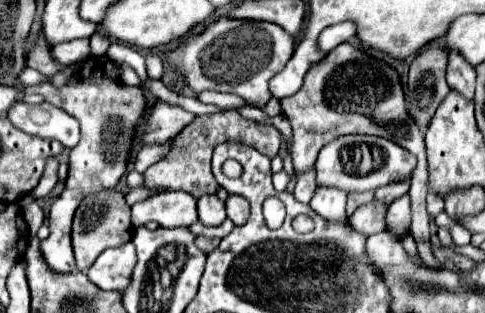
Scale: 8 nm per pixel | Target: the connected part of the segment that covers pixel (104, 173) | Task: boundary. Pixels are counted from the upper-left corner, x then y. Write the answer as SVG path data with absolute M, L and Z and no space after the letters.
M91 56L83 64L83 72L75 74L63 88L55 88L51 82L25 88L25 94L41 94L53 106L69 112L81 124L81 140L69 152L69 174L63 194L55 200L49 212L51 236L41 242L41 252L51 270L59 274L75 272L75 256L71 246L71 220L79 202L101 190L117 186L127 172L127 156L133 138L133 128L145 112L145 96L141 88L123 86L119 80L119 68L105 56Z

